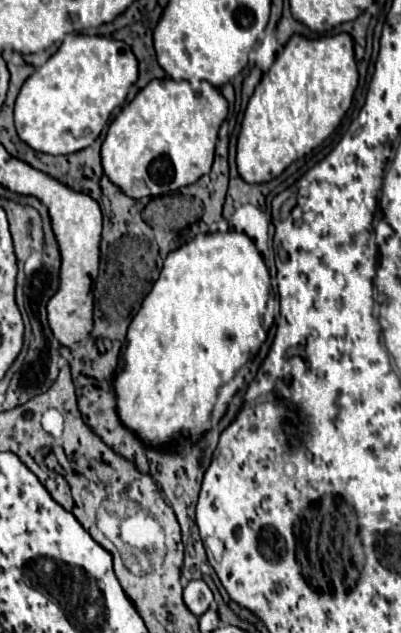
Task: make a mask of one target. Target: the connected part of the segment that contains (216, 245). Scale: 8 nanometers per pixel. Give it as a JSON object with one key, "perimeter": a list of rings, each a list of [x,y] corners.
{"perimeter":[[[228,230],[224,234],[214,232],[214,234],[204,234],[198,238],[188,240],[186,244],[182,244],[178,250],[170,252],[164,260],[160,278],[154,282],[152,290],[148,292],[148,296],[144,298],[138,314],[132,318],[130,328],[128,328],[128,336],[126,336],[126,350],[124,350],[124,364],[116,374],[116,390],[118,390],[118,414],[122,414],[122,422],[126,422],[126,426],[130,426],[130,430],[138,430],[138,434],[142,434],[144,442],[150,442],[150,446],[168,446],[170,438],[182,430],[186,430],[190,434],[190,440],[200,438],[202,432],[210,430],[214,424],[218,424],[218,420],[222,418],[222,414],[226,412],[226,406],[230,402],[230,398],[236,394],[236,390],[246,389],[247,383],[244,382],[244,376],[248,372],[248,362],[254,358],[254,354],[260,350],[260,344],[267,338],[268,330],[272,328],[277,316],[279,315],[278,290],[271,284],[270,272],[268,266],[264,264],[260,250],[256,248],[254,240],[248,238],[244,232],[236,232],[236,230]]]}

